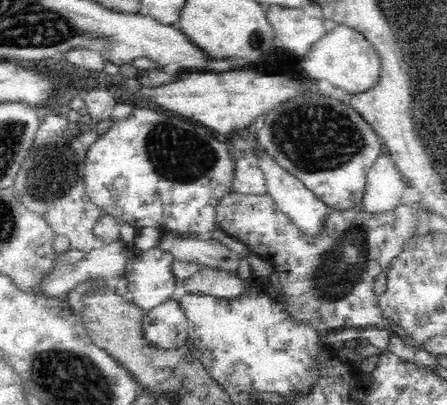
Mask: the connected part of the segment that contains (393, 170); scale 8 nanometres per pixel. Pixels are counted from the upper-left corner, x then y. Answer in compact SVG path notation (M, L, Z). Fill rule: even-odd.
M380 154L368 171L361 206L365 211L375 212L393 209L405 197L405 187L403 175L391 156L386 158L385 154Z

